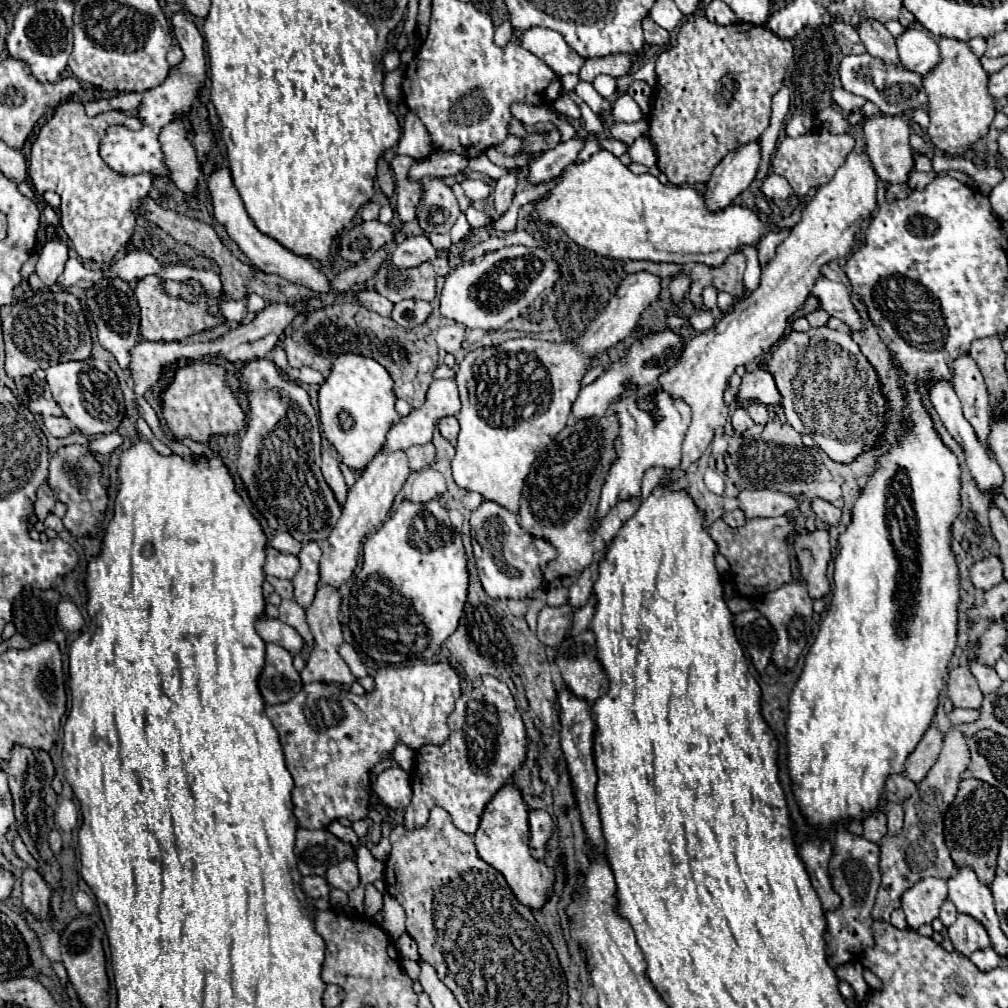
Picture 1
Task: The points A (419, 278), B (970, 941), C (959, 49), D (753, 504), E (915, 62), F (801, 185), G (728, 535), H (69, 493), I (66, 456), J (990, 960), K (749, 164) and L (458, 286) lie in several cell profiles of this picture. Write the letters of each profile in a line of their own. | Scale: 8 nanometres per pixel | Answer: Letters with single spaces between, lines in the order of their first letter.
A
B
C
D
E
F
G
H I
J
K
L

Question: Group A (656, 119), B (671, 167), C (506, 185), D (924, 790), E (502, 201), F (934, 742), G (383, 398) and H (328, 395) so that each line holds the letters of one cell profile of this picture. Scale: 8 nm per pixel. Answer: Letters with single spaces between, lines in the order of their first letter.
A B
C E
D
F
G H

